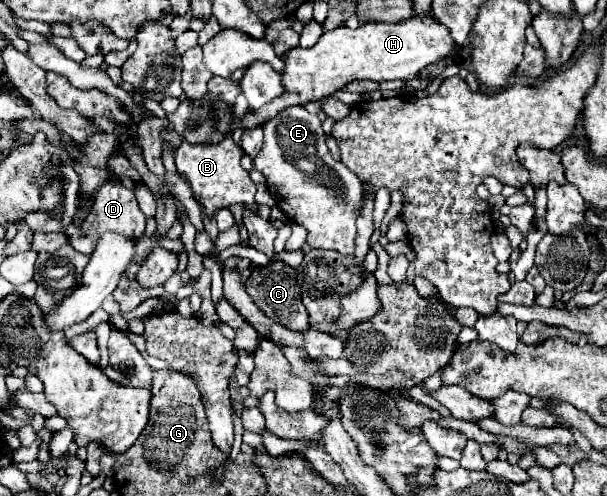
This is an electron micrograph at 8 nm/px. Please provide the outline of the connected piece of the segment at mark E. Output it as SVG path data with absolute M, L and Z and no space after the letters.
M293 105L291 109L283 109L279 117L265 121L263 133L265 133L265 143L259 155L255 157L255 167L267 177L267 187L275 203L291 221L307 229L307 245L311 249L335 249L339 253L353 253L357 237L355 219L363 201L363 183L345 165L333 159L333 155L327 149L319 117L311 115L303 105Z

